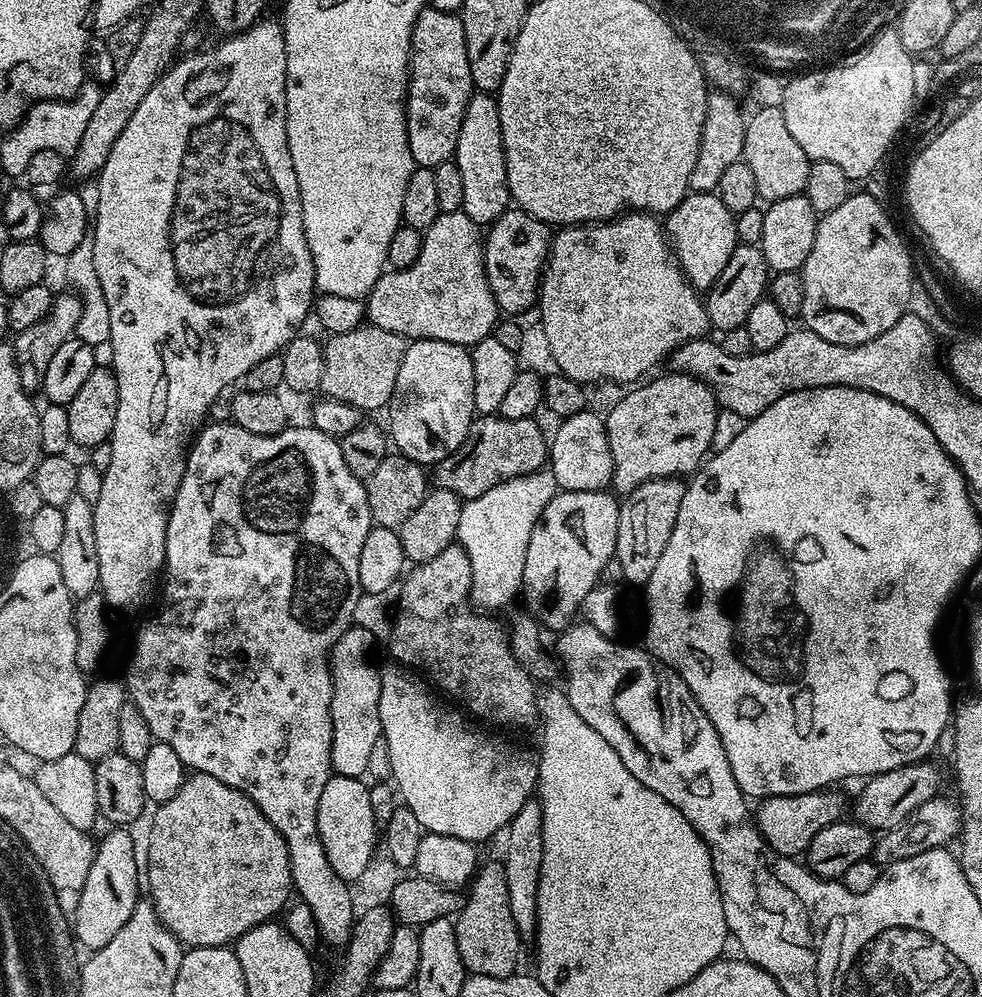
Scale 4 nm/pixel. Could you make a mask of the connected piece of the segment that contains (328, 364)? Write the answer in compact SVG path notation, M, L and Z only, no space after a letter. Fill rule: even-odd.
M361 326L346 334L329 335L327 339L323 341L320 392L329 400L346 402L361 410L383 409L394 394L394 382L398 382L398 366L402 366L406 347L404 337L390 330Z

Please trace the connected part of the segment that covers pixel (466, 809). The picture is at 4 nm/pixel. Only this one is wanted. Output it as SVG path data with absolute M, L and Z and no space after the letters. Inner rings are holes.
M391 663L380 668L378 710L382 744L383 747L388 747L388 764L392 767L392 776L396 779L394 788L403 807L410 809L414 818L418 818L425 833L446 834L473 842L490 839L492 832L503 833L518 814L518 810L537 791L537 761L475 732L464 721L465 713L447 708L435 691L428 692L429 685L415 671L399 663Z

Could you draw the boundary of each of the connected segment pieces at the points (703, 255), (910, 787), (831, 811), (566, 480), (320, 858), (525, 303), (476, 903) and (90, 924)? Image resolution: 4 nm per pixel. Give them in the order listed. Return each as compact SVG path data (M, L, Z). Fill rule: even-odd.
M689 191L684 201L666 216L666 235L680 269L693 288L707 290L722 274L730 254L734 254L736 238L736 216L722 203L716 192Z
M932 762L898 766L898 770L867 777L863 784L864 789L857 794L856 805L853 808L851 805L850 812L857 824L873 830L887 830L898 826L898 822L906 822L922 802L930 802L941 791L940 772Z
M821 790L794 794L793 796L770 796L759 801L760 809L755 809L756 827L764 835L764 840L773 850L783 856L800 858L807 853L814 837L826 830L835 820L841 819L846 812L844 800L836 790Z
M585 410L563 417L559 423L556 433L550 436L550 471L557 485L565 492L607 489L614 477L614 461L605 421L601 417L599 420L591 410Z
M212 422L201 427L186 453L182 482L178 486L175 498L172 499L172 507L168 514L166 554L162 569L164 601L161 602L160 609L137 630L136 641L132 644L132 653L128 656L128 665L124 668L124 676L122 675L127 699L140 711L142 718L146 718L146 726L150 726L153 737L159 743L170 746L170 750L174 750L174 754L182 758L185 769L195 770L202 776L218 778L218 782L226 782L226 786L246 794L256 803L258 810L266 814L266 818L276 827L278 834L282 834L288 847L295 895L310 906L325 945L347 945L352 936L354 923L349 881L334 874L334 866L330 866L330 861L326 858L322 838L318 838L318 798L322 798L322 790L329 776L333 775L330 762L332 745L330 657L338 638L342 638L347 628L353 627L354 606L358 606L358 598L362 594L358 578L358 562L362 558L362 542L366 542L366 534L370 534L373 526L365 481L355 476L350 466L346 466L346 458L342 458L337 437L311 426L305 428L289 426L273 436L250 434L250 430L242 430L242 426L238 426L235 422Z
M512 206L498 217L484 236L484 265L490 290L501 313L516 318L537 303L540 295L540 277L548 262L550 228L530 213Z
M503 863L488 864L479 869L467 889L468 901L463 901L455 917L458 954L462 954L465 969L473 976L506 978L517 971L522 941L510 914L509 891Z
M120 826L108 831L112 832L98 840L94 862L90 862L90 874L86 874L86 882L75 897L74 940L81 949L95 950L113 940L114 934L130 922L142 896L142 868L136 865L136 844L128 833L131 831Z

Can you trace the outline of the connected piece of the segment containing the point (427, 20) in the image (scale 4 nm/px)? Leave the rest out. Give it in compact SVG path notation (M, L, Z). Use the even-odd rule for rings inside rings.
M424 7L418 14L418 18L414 22L414 30L412 31L412 45L410 46L410 54L408 55L408 95L404 105L404 113L406 114L406 130L408 131L408 141L410 142L410 154L414 158L414 162L421 168L437 168L442 162L453 159L458 146L458 130L462 130L462 114L466 114L466 106L470 102L470 98L474 94L472 87L472 79L470 78L470 58L466 54L466 30L456 12L443 12L437 8Z

